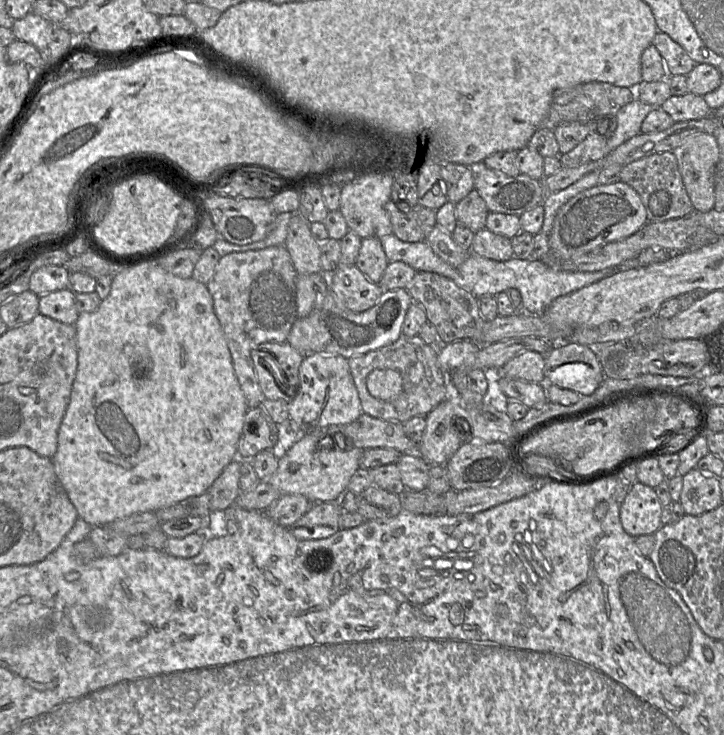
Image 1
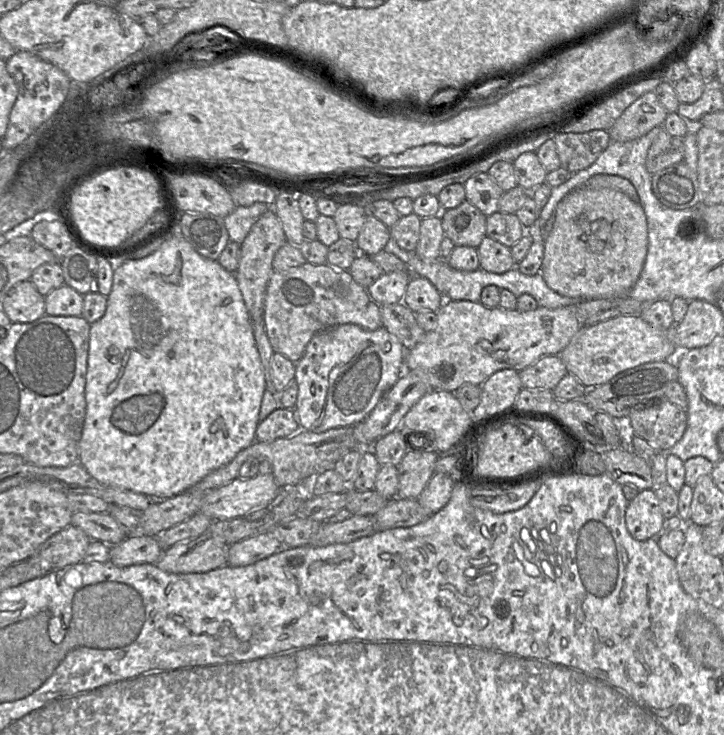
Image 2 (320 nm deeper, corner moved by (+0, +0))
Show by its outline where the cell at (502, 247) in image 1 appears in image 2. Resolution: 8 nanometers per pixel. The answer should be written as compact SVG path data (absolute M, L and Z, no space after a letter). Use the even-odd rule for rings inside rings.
M485 236L477 248L480 268L502 274L516 266L511 248Z

